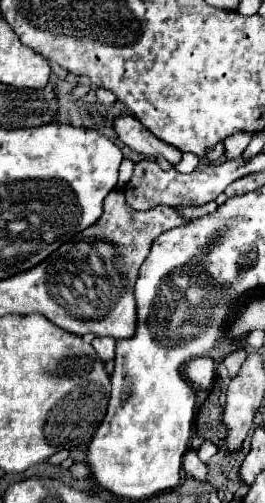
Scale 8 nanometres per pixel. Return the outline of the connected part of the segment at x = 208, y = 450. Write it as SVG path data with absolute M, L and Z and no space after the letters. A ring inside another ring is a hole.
M204 442L204 444L200 446L200 450L198 450L198 456L200 456L200 460L202 460L204 464L208 464L216 454L218 454L218 446L212 444L212 442Z

